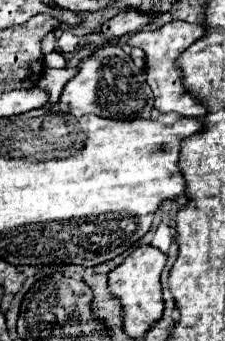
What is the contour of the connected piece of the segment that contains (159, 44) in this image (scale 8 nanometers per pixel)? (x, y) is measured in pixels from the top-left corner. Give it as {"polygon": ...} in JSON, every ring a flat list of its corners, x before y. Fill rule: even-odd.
{"polygon":[[171,21,155,31,139,31,129,39,131,47,141,47,145,51,145,75,147,75,147,83,155,95,155,109,161,113,179,113,183,117,195,117,195,119,203,119,207,115,207,109,203,105,201,109,201,101,195,99,183,85,183,75,181,69,177,67,177,57,191,47,191,43,195,43,197,39,201,39,205,35,205,27,203,25,195,25,195,23,185,23,185,21]]}

